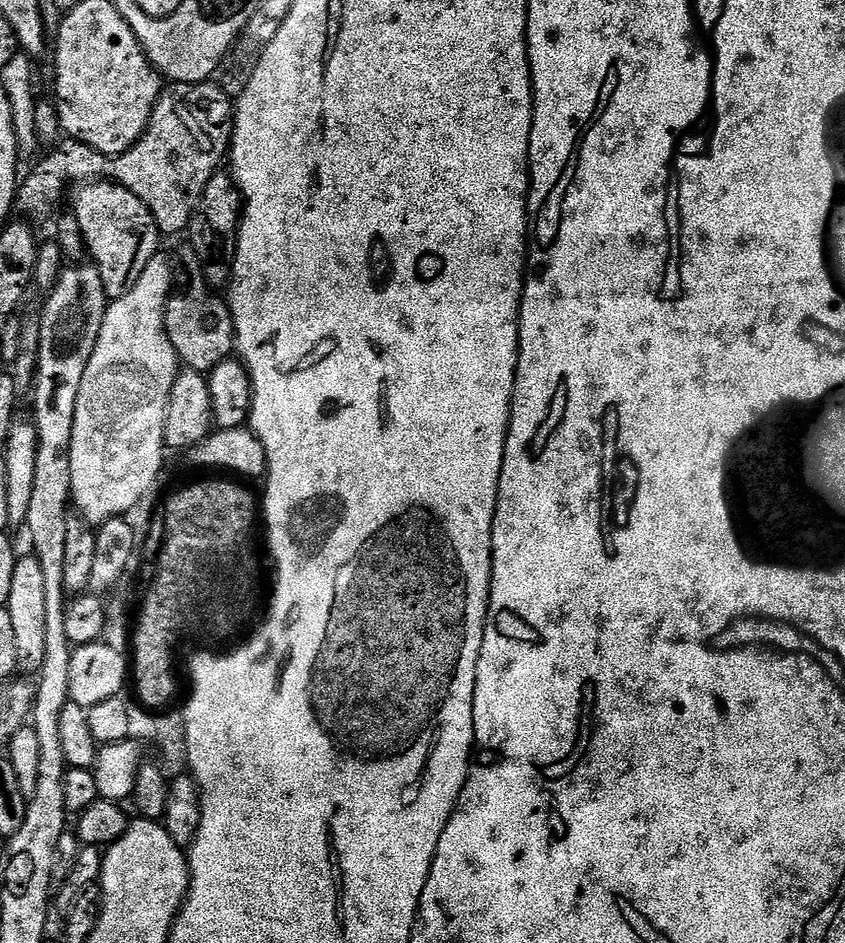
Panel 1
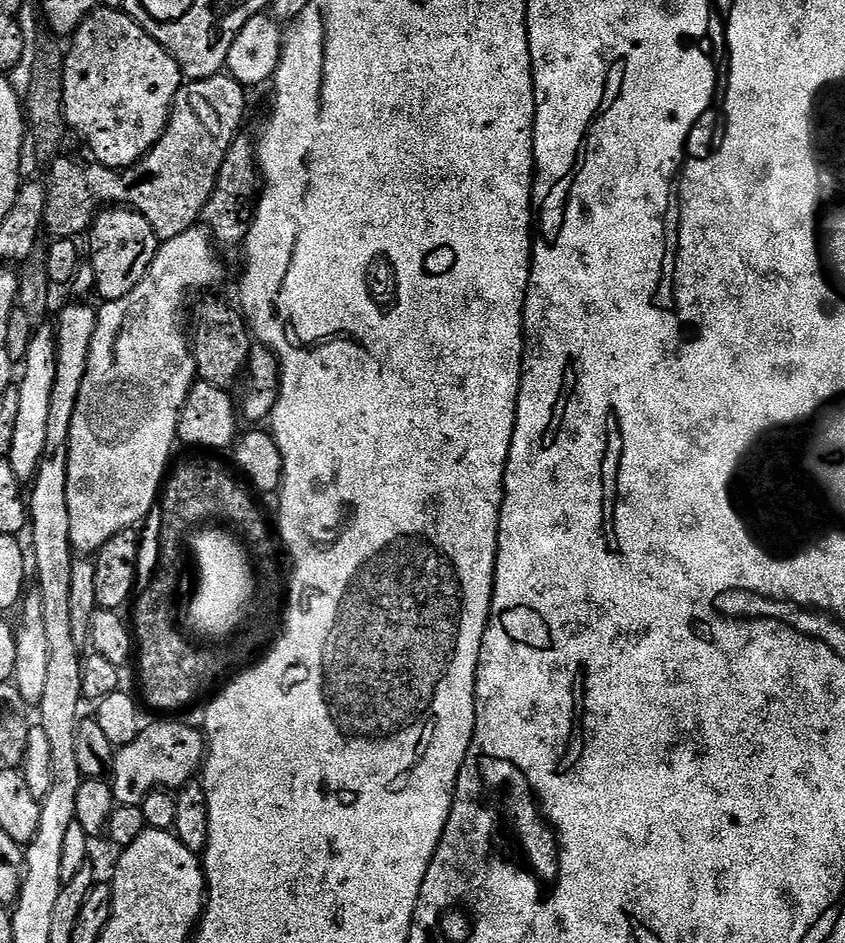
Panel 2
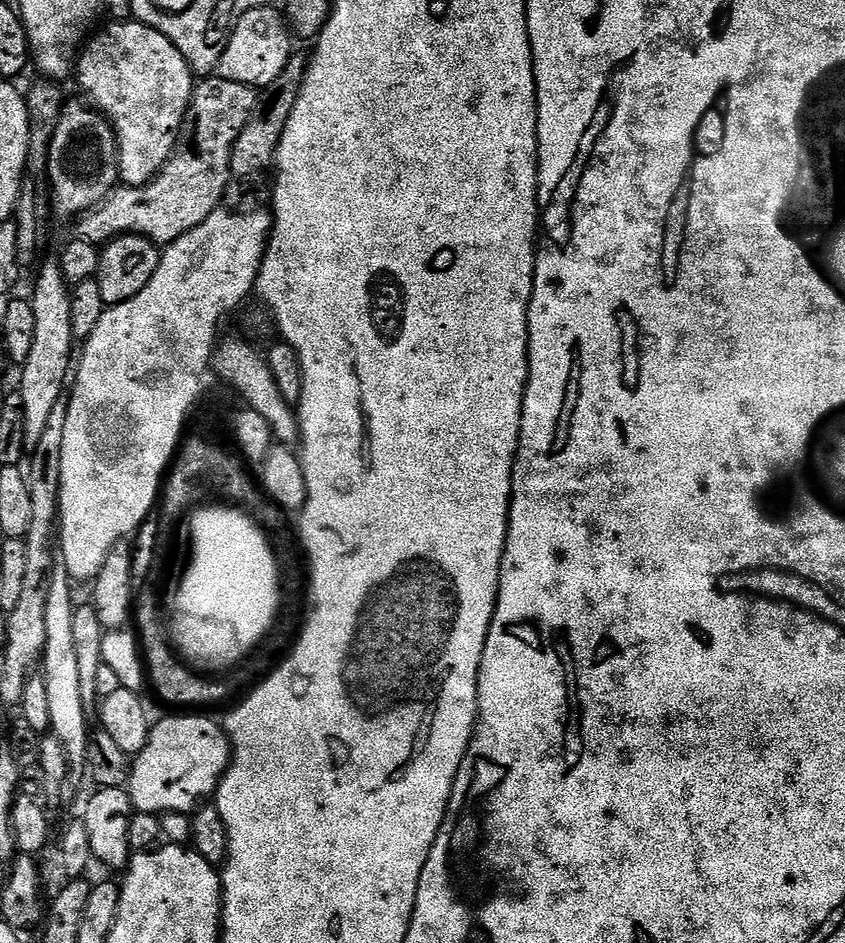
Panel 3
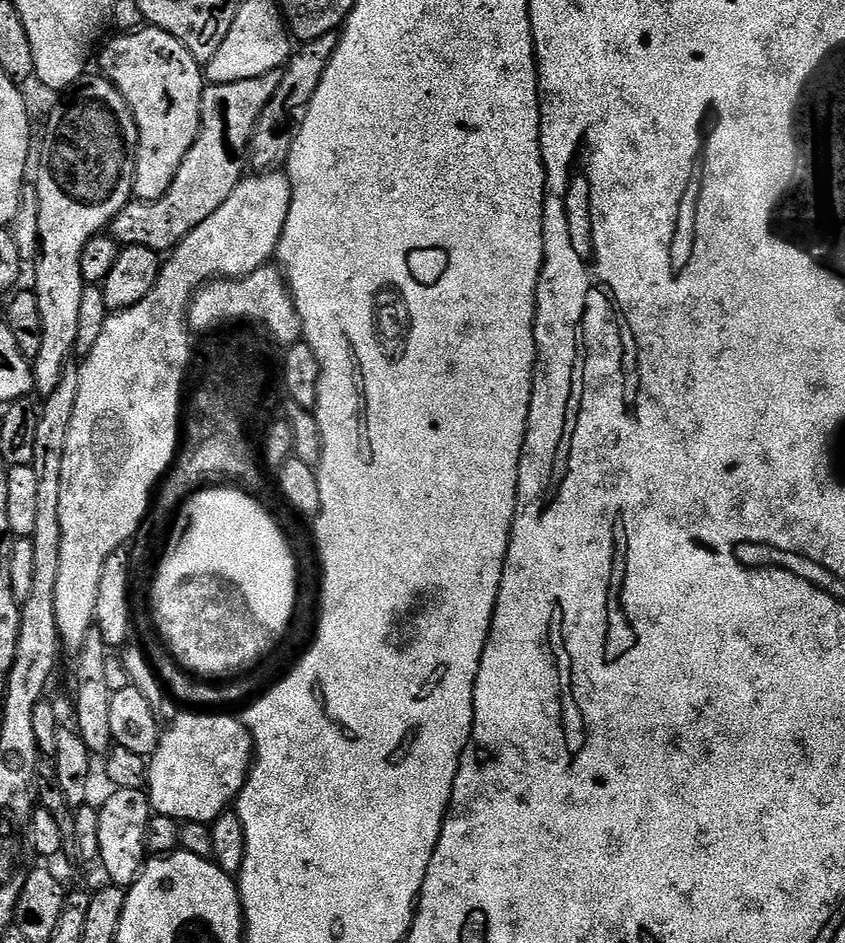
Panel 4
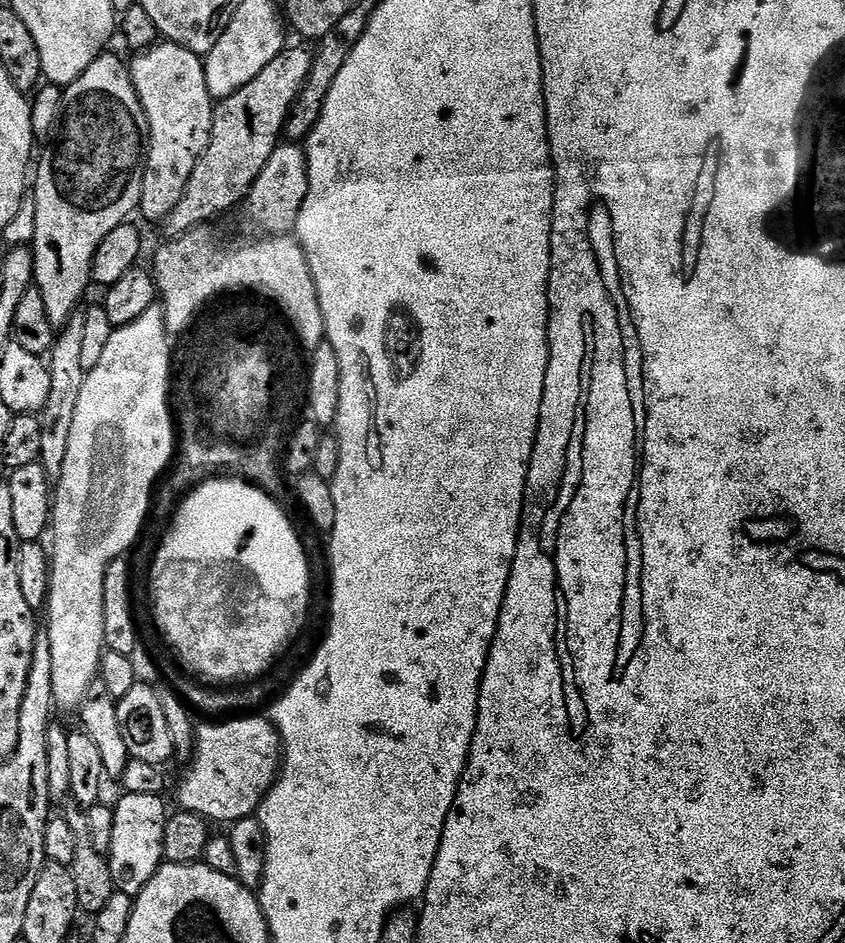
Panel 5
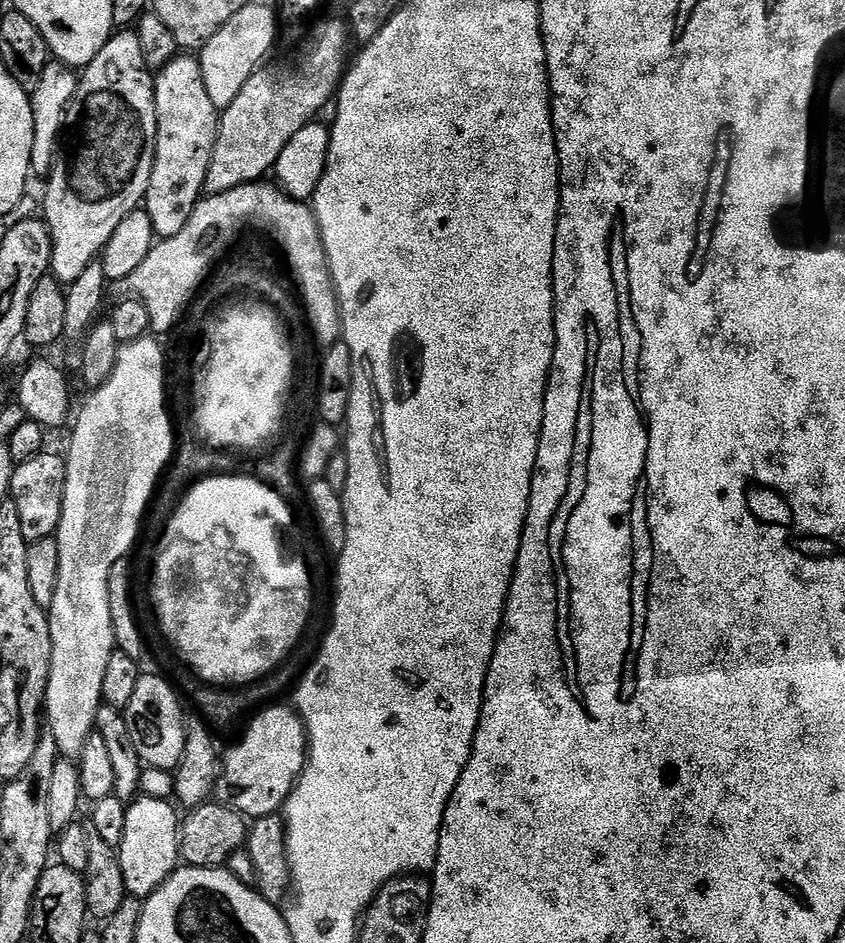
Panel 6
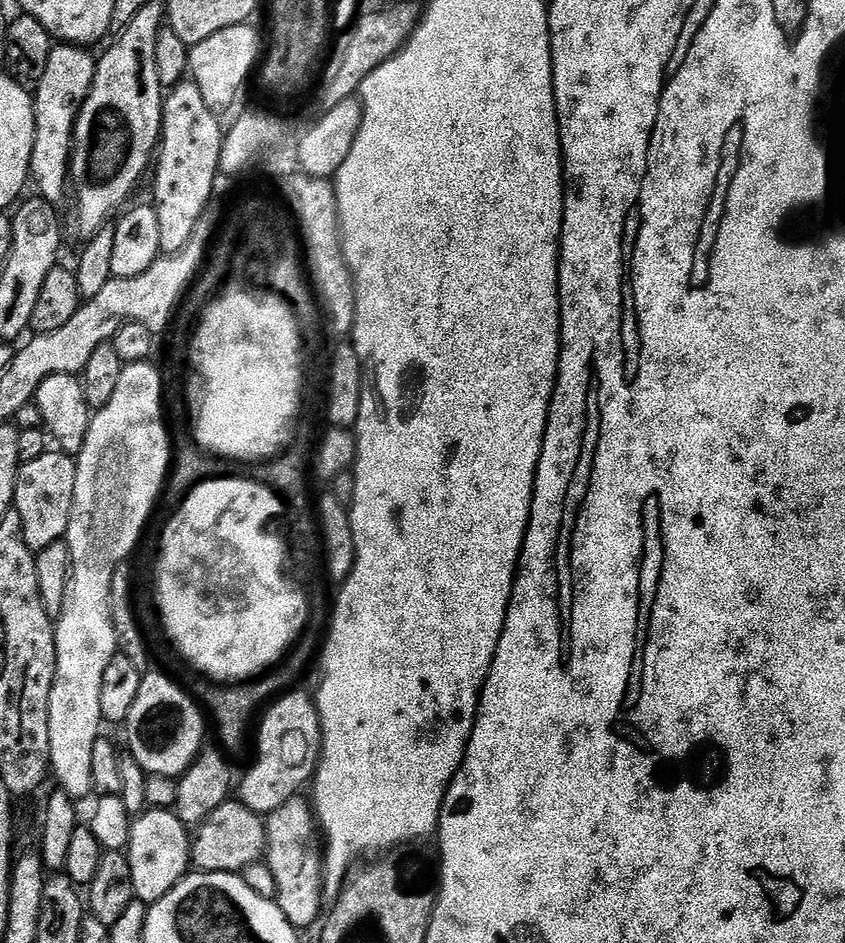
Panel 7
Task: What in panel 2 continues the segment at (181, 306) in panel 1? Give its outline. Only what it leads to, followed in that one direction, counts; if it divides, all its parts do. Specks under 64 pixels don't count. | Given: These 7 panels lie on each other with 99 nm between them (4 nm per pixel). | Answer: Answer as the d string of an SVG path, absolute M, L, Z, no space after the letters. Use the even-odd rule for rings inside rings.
M216 294L205 295L208 297L198 301L196 309L190 312L191 327L192 324L196 327L190 332L190 347L197 377L228 390L235 380L237 383L243 377L254 340L239 307L231 308L226 301L212 295Z

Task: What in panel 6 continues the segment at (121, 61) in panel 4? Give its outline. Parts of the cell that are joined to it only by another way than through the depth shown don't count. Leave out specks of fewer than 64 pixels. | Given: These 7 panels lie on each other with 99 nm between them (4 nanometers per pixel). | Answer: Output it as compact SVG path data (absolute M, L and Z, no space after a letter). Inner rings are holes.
M188 54L177 55L162 71L155 73L156 86L156 153L154 170L150 174L150 186L144 195L143 211L148 213L160 240L174 238L182 226L194 214L196 204L205 195L204 183L210 170L210 158L214 154L216 135L220 129L220 112L212 104L203 81L199 59L192 60Z

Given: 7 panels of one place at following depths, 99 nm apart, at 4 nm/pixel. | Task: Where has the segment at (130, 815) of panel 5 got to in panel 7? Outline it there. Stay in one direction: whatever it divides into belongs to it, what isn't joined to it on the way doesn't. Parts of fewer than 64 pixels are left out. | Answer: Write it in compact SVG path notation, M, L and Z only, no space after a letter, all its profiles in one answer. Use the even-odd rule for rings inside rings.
M148 808L132 821L126 855L129 860L130 876L133 878L133 894L143 904L153 905L178 882L189 875L192 864L192 842L189 829L177 818L175 811L166 808Z

